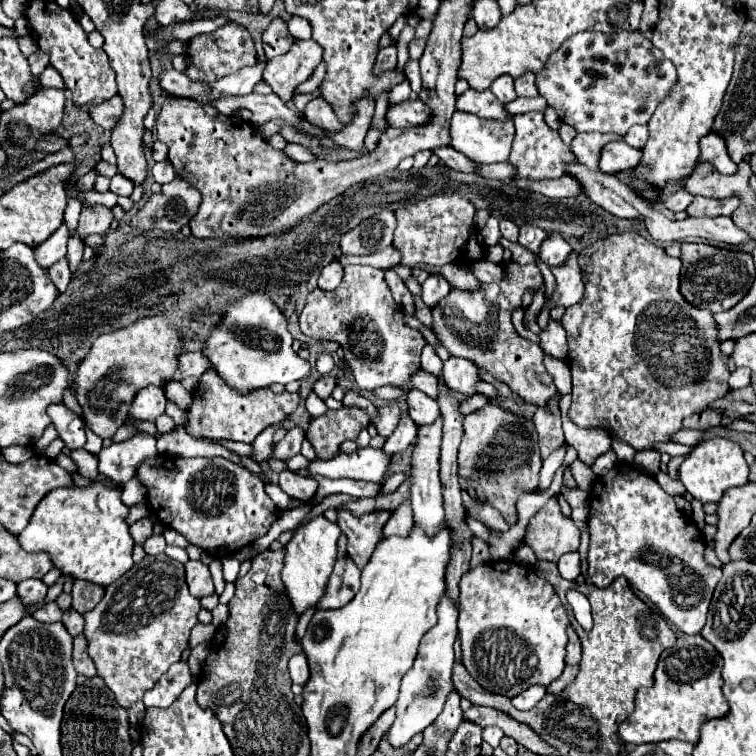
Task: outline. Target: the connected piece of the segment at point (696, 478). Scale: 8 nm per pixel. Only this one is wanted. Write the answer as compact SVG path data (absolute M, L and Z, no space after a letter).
M712 438L712 440L704 440L704 442L696 444L690 450L684 464L680 466L678 480L684 484L684 488L690 496L694 496L702 504L706 504L706 502L720 502L722 494L728 488L744 486L748 482L748 472L750 472L750 468L744 460L744 452L736 442L726 440L726 438Z

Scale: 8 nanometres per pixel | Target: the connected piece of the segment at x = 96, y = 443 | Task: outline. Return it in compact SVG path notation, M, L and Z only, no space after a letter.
M86 430L86 436L88 436L88 440L86 440L86 444L84 444L84 450L90 452L90 454L94 454L94 456L98 456L98 452L100 452L100 448L102 448L102 438L96 436L96 434L92 434L90 430Z

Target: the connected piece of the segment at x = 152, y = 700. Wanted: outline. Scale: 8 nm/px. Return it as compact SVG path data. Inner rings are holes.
M176 662L158 682L152 690L144 694L144 706L146 708L168 708L180 692L192 682L190 670L186 662Z

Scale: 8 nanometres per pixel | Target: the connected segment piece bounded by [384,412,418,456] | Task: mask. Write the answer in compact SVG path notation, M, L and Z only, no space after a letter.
M402 412L398 428L388 436L388 440L384 444L384 452L388 452L392 456L394 452L406 450L412 444L412 440L416 438L416 432L418 432L418 426L412 422L412 418L406 412Z

